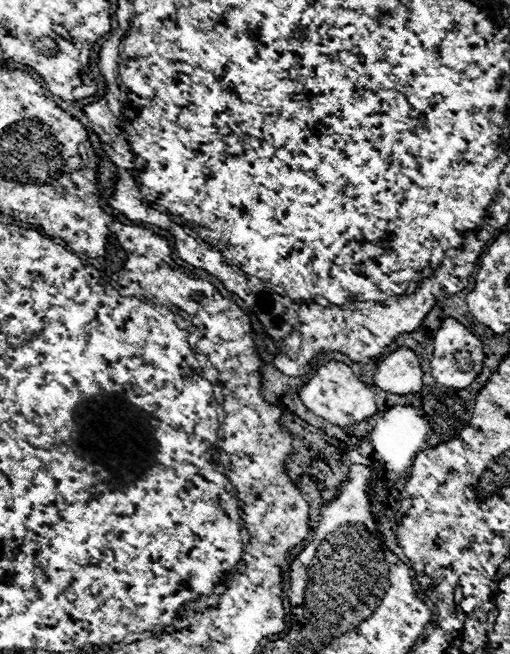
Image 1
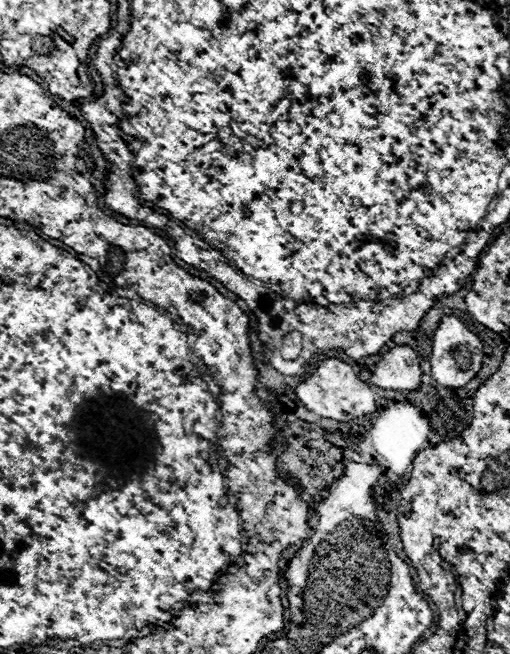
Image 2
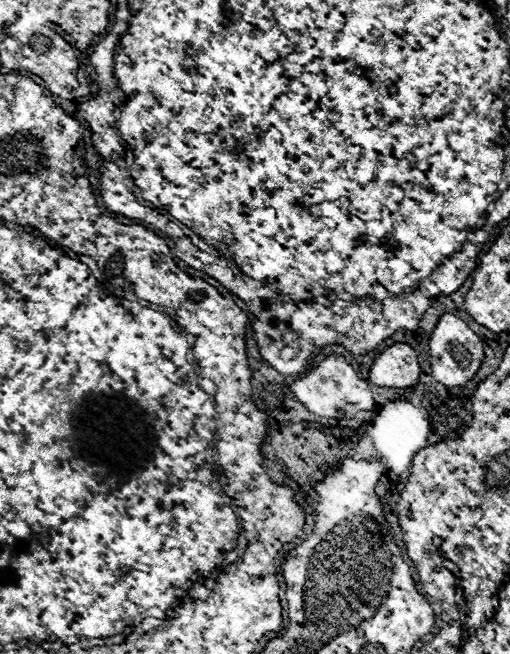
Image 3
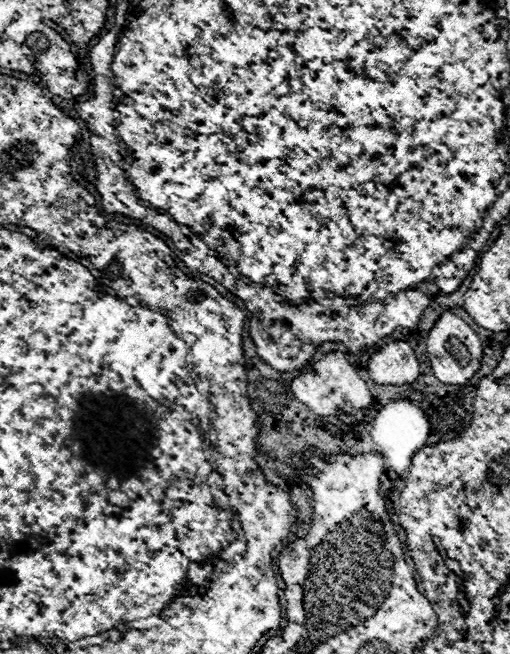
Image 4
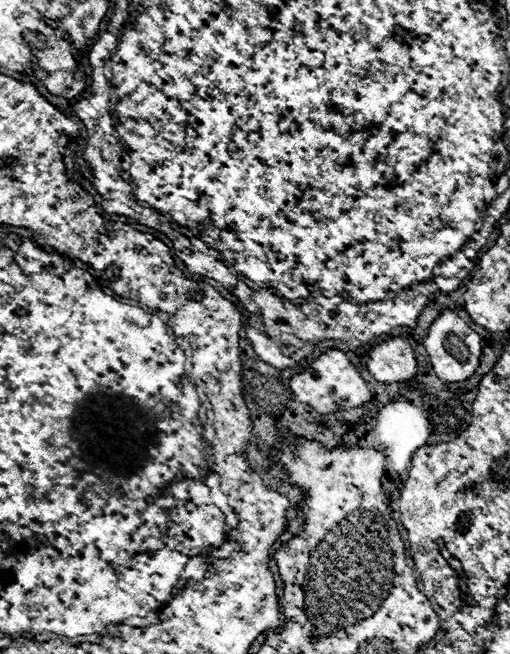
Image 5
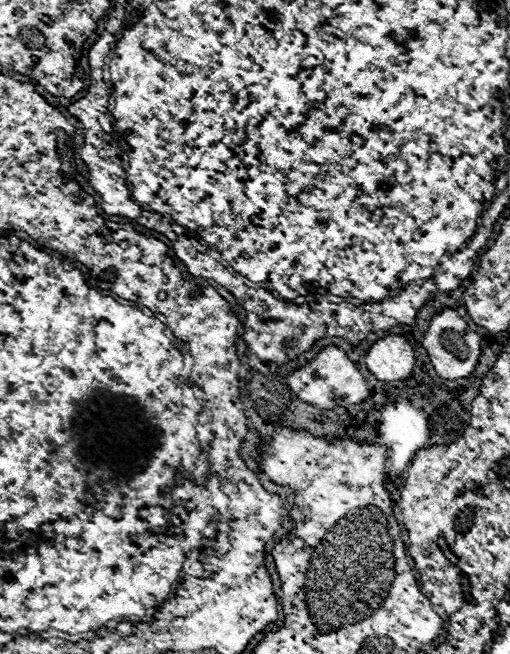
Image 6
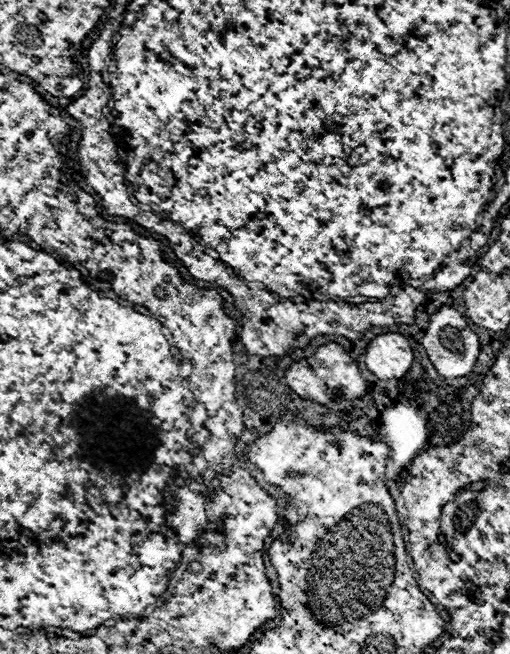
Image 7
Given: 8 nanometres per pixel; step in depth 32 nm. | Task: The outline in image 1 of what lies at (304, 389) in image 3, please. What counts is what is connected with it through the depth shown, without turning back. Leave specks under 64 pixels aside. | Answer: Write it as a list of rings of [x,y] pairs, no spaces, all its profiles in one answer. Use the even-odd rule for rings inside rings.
[[[330,360],[324,366],[320,366],[318,372],[298,390],[298,396],[310,412],[338,426],[350,426],[354,422],[366,420],[378,410],[374,402],[374,392],[354,376],[350,366],[336,360]]]

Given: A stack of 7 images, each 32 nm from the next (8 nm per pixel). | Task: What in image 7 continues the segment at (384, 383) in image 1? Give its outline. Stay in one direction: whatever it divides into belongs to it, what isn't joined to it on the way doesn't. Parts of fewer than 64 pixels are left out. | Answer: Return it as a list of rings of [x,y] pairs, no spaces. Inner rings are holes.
[[[388,332],[370,340],[364,362],[378,380],[402,378],[412,366],[412,348],[402,334]]]

